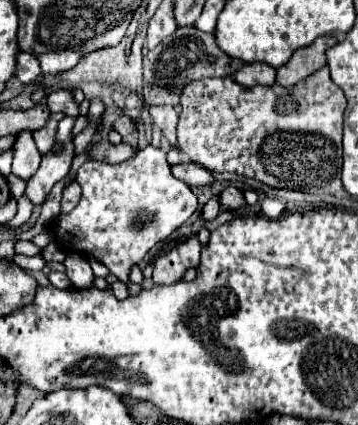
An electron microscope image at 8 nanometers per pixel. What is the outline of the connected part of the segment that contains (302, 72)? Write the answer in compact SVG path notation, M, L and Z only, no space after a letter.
M323 36L315 40L315 44L309 44L307 48L301 48L299 52L295 52L291 60L283 64L283 68L277 68L277 82L281 86L293 86L299 80L307 78L309 74L313 74L315 70L323 68L327 64L325 50L335 42L337 40L333 36Z

